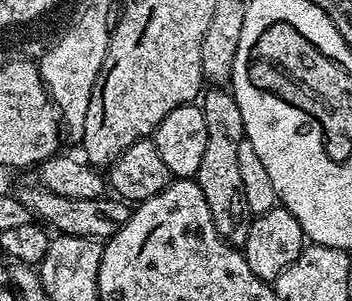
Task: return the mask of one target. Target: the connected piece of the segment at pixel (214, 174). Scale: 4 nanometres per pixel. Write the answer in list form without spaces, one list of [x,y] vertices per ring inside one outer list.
[[[222,87],[210,89],[207,97],[201,100],[201,107],[205,114],[207,137],[205,138],[205,155],[201,158],[201,166],[194,179],[201,186],[201,194],[209,202],[209,210],[215,219],[217,230],[223,237],[231,238],[235,231],[242,229],[245,224],[247,204],[243,201],[243,187],[241,186],[241,170],[237,166],[237,149],[245,139],[243,135],[243,119],[241,106],[237,106],[234,95]]]

